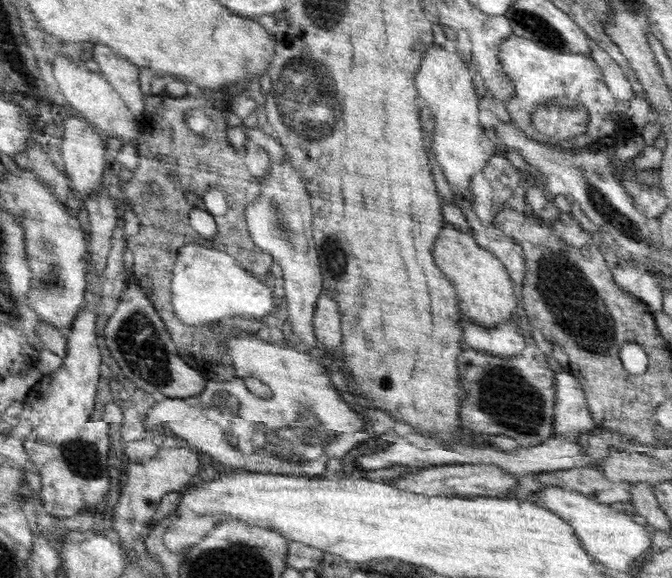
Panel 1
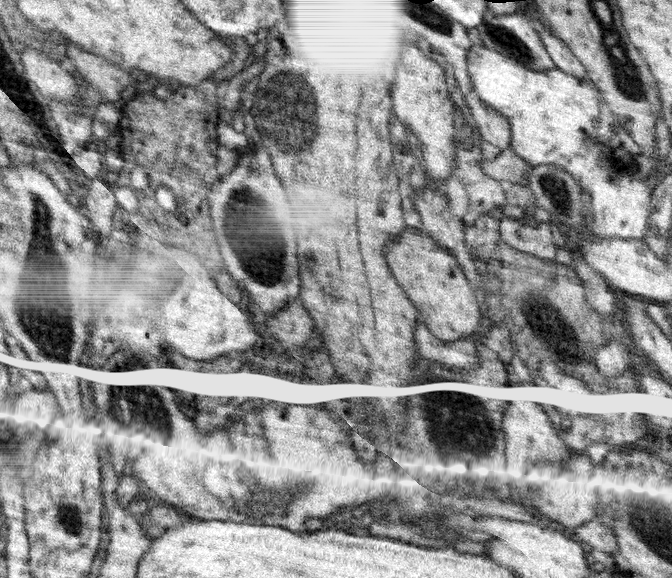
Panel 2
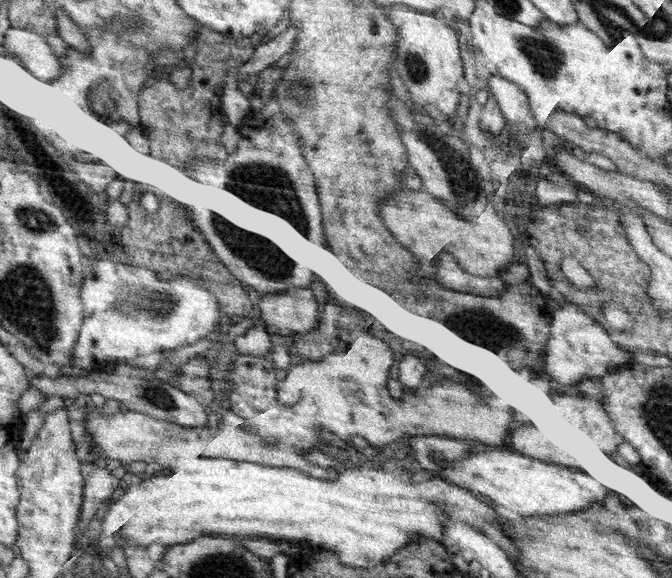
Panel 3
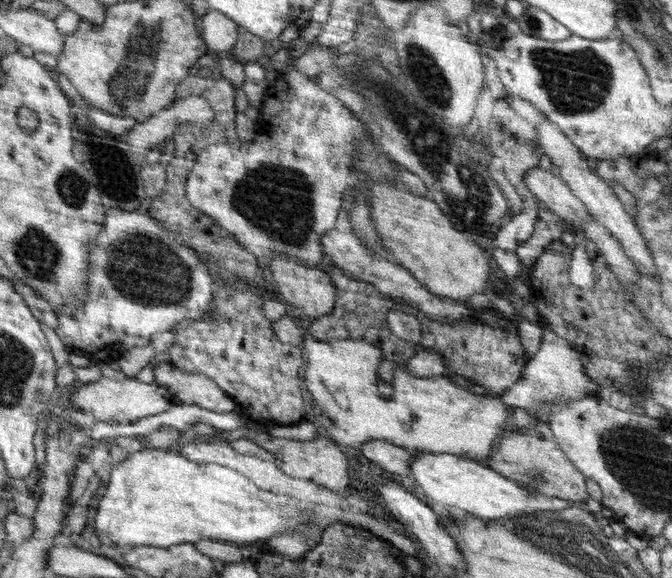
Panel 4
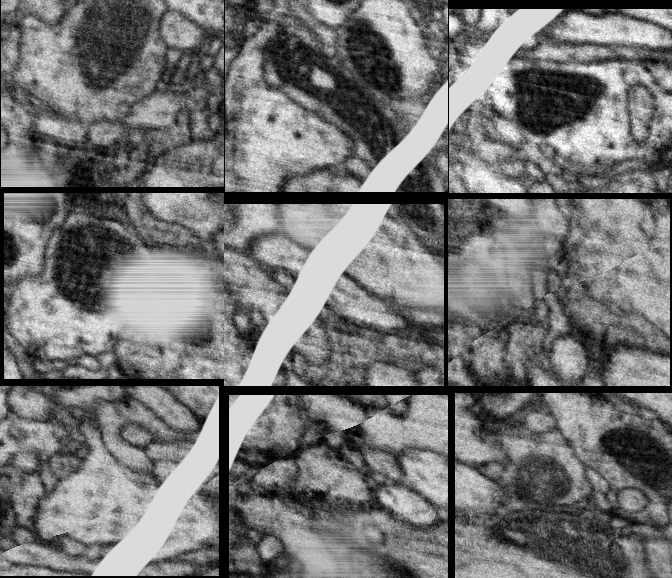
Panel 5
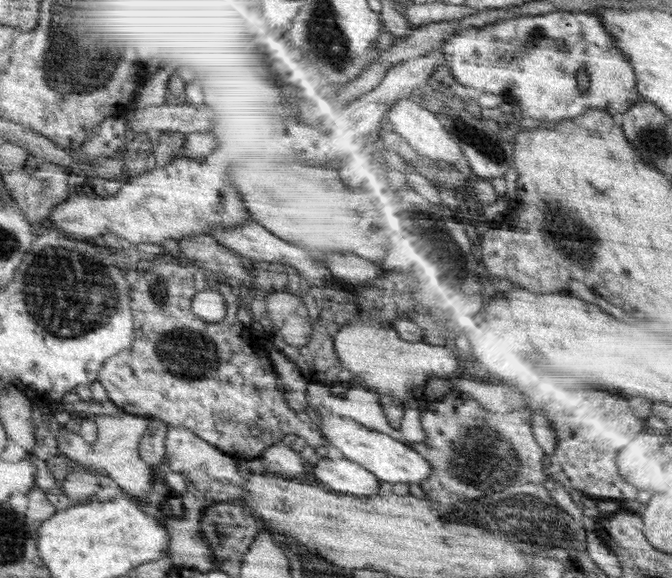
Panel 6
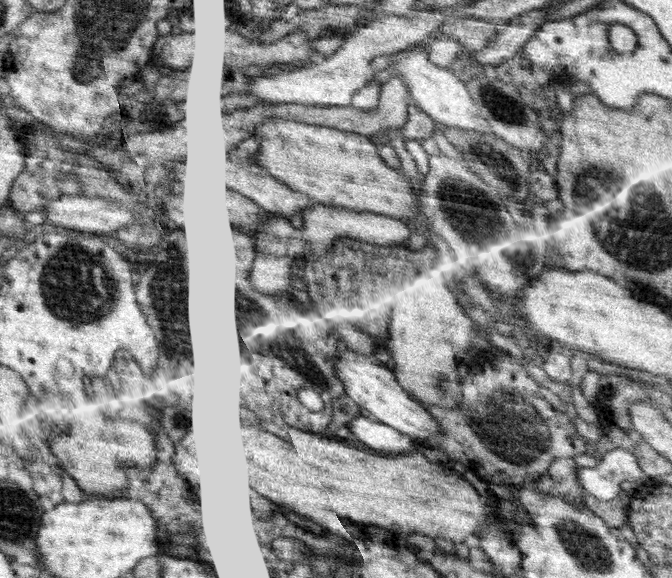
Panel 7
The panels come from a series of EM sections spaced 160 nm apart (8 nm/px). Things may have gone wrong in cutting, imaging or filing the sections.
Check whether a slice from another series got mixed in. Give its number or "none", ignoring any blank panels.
none

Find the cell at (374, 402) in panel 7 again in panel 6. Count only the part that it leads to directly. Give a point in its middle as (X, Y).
(391, 460)

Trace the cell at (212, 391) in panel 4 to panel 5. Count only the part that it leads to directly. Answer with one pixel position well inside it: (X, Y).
(163, 403)

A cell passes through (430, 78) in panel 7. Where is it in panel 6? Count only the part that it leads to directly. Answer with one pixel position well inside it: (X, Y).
(423, 131)

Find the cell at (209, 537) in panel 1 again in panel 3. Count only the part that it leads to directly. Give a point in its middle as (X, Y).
(216, 571)

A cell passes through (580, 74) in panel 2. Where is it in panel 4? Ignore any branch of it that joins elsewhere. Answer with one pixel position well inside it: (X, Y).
(593, 16)

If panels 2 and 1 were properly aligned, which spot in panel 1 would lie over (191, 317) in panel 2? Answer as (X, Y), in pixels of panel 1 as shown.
(193, 285)

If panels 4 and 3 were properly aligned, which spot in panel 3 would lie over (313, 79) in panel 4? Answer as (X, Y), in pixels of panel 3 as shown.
(285, 77)

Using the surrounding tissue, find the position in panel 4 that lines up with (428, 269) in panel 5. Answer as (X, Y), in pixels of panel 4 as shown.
(447, 242)

